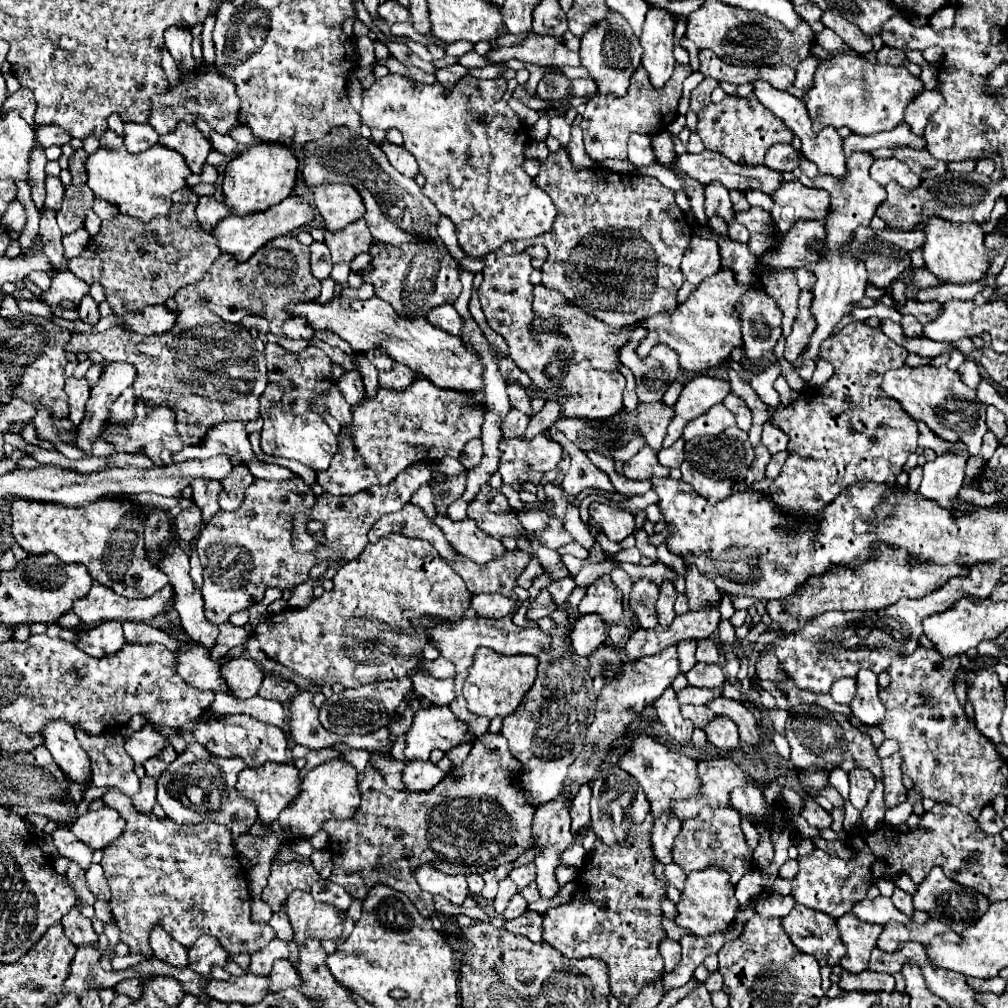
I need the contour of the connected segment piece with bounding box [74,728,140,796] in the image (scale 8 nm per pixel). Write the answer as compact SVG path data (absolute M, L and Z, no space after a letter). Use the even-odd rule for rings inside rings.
M74 728L76 738L80 740L80 746L90 756L92 764L92 780L94 786L104 788L120 788L126 796L134 796L140 788L140 778L134 772L134 762L126 754L122 742L124 738L120 734L102 732L100 736L92 736L86 732L80 732L80 728Z

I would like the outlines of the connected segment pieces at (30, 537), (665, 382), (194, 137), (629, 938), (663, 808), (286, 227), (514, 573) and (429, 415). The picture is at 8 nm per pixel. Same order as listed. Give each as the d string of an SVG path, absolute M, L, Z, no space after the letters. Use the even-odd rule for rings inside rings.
M118 496L102 498L102 500L96 502L96 508L86 508L86 506L62 508L62 506L54 506L54 504L16 500L10 508L10 514L12 514L12 528L10 528L12 536L28 554L54 552L66 564L80 562L88 568L90 576L98 584L112 588L120 596L148 598L168 584L168 576L164 576L164 572L158 572L158 568L154 568L146 558L144 534L142 534L142 526L146 522L146 512L144 512L144 508L140 506L138 500L130 500L130 498L120 500Z
M664 344L652 348L646 358L640 358L632 346L624 346L620 350L620 362L634 374L640 402L660 402L680 372L676 352Z
M180 122L176 124L174 132L160 136L160 144L180 152L194 174L202 172L202 166L206 164L206 156L212 150L210 142L202 136L202 132L188 122Z
M648 814L642 824L634 824L624 838L624 844L606 846L602 840L596 840L594 850L586 856L586 864L578 870L576 878L576 894L574 898L556 908L548 908L544 912L544 942L556 948L566 958L600 958L608 966L610 990L622 1004L630 1004L630 1000L640 994L640 990L658 980L664 972L664 962L658 952L662 938L666 938L664 928L660 926L662 910L660 902L666 896L666 888L654 876L654 854L650 848L650 830L654 824L654 816Z
M636 734L632 740L632 746L626 750L626 754L618 760L618 766L626 770L630 776L638 780L638 784L644 788L650 804L652 804L652 814L658 818L662 812L670 814L670 802L672 800L684 800L684 798L694 798L698 796L698 774L696 774L696 760L672 752L664 744L656 742L654 738L646 734Z
M290 194L288 198L284 198L280 204L264 210L264 212L254 212L252 216L236 216L236 214L230 214L226 216L214 230L214 236L218 238L220 242L220 250L226 252L226 254L232 254L236 260L244 262L248 260L250 256L254 256L254 252L258 248L262 248L268 240L274 240L278 236L286 236L290 234L292 230L308 224L314 220L314 208L310 206L308 200L304 200L302 196L296 196L296 194Z
M516 548L512 552L504 552L500 560L490 560L488 564L476 564L466 556L456 554L450 566L454 568L456 574L462 576L472 594L486 592L486 594L512 596L516 578L522 574L528 562L530 552Z
M420 376L420 380L416 380L416 384L412 384L412 388L406 388L406 390L404 390L404 392L392 392L392 390L390 390L390 388L378 388L378 392L376 392L376 396L372 396L372 398L368 398L368 396L366 396L366 400L364 400L364 402L360 402L360 404L358 404L358 406L354 406L354 408L352 408L352 422L350 422L350 424L348 424L348 426L342 426L342 430L340 430L340 434L338 434L338 442L340 442L340 450L338 450L338 456L340 456L340 458L344 458L344 460L348 460L348 462L352 462L352 464L348 464L348 466L344 466L344 468L338 468L338 470L340 470L340 474L342 474L342 478L344 478L344 480L342 480L342 484L336 484L336 486L322 486L322 488L324 488L324 490L326 490L326 492L330 492L330 494L356 494L356 492L360 492L360 490L364 490L364 488L368 488L368 486L372 486L372 484L390 484L390 482L392 482L392 480L394 480L394 476L396 476L396 474L398 474L398 472L402 472L402 470L404 470L404 468L408 468L408 466L410 466L410 464L414 464L414 462L420 462L420 460L428 460L428 462L434 462L434 460L442 460L442 458L444 458L444 456L448 456L448 454L450 454L450 456L454 456L454 458L458 458L458 456L460 456L460 454L462 454L462 450L464 450L464 446L466 446L466 442L468 442L468 440L472 440L472 438L480 438L480 430L482 430L482 416L484 416L484 408L482 408L482 406L468 406L468 404L466 404L466 400L470 400L470 398L474 398L474 396L468 396L468 394L466 394L466 392L452 392L452 390L444 390L444 388L436 388L436 386L434 386L434 384L430 384L430 382L428 382L428 380L424 380L424 376ZM358 468L360 468L360 470L364 470L364 478L362 478L362 472L360 472L360 476L356 476L356 472L354 472L354 470L358 470Z

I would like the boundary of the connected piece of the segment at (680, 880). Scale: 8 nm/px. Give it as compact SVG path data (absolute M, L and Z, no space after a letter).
M670 862L670 864L666 864L666 878L670 880L670 884L674 884L678 890L682 890L684 888L684 882L686 882L686 874L682 872L682 868L680 866L676 866L674 862Z

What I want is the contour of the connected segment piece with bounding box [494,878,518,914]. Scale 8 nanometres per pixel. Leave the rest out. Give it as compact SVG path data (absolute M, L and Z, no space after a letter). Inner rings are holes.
M508 878L500 880L500 884L498 884L498 896L496 896L496 900L494 900L494 910L496 910L498 914L502 914L504 908L506 908L506 904L508 904L508 900L510 900L516 892L518 892L518 890L516 890L516 884L512 884L512 880L508 880Z

